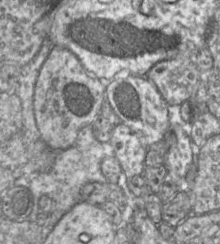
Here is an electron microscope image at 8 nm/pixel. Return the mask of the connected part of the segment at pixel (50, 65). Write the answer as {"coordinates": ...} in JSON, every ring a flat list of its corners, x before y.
{"coordinates":[[54,46,43,63,34,92,34,115,42,140,54,152,71,147,79,131,91,126,105,99,105,83,85,69,69,49]]}

